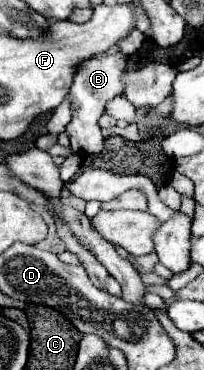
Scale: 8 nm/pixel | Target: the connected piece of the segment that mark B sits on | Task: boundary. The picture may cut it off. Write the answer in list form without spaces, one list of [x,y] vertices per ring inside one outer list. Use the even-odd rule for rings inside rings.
[[[116,52],[116,54],[96,54],[94,58],[82,62],[74,72],[74,82],[68,92],[72,120],[66,126],[66,132],[70,136],[70,146],[74,152],[84,150],[86,154],[100,154],[104,136],[100,134],[98,120],[106,112],[106,102],[110,102],[114,96],[122,96],[122,74],[126,74],[126,70],[128,70],[128,56]]]

